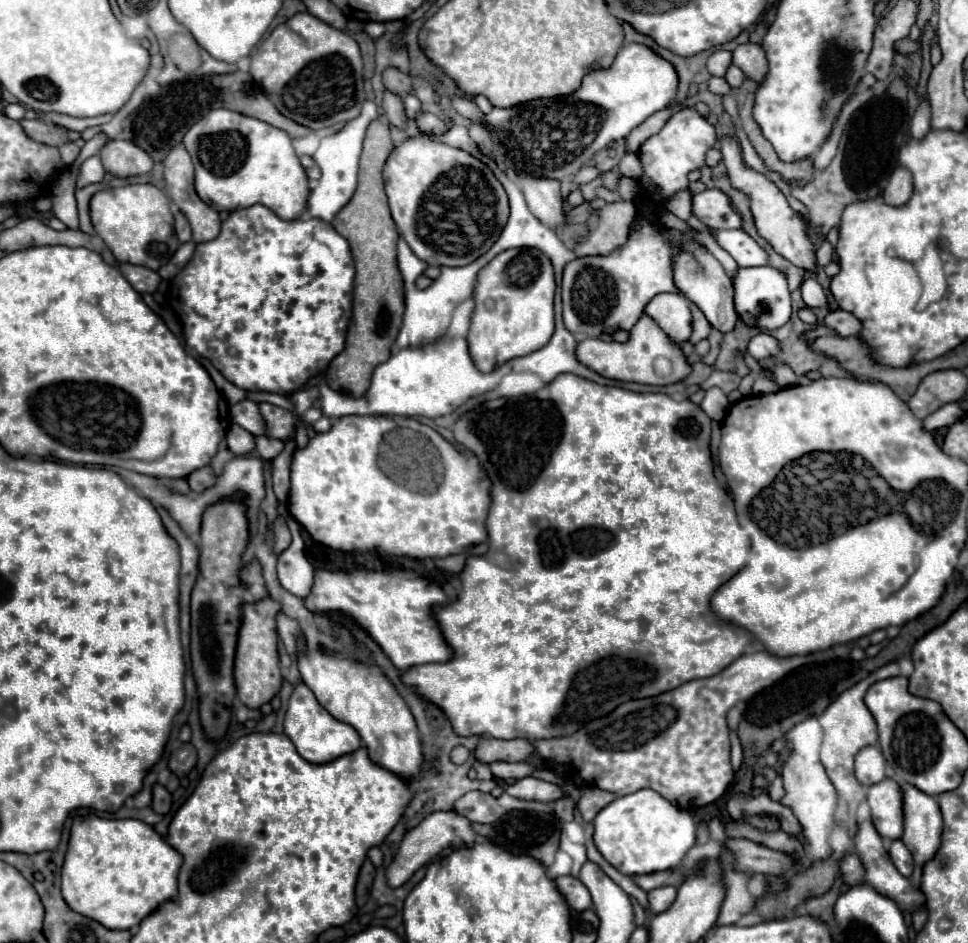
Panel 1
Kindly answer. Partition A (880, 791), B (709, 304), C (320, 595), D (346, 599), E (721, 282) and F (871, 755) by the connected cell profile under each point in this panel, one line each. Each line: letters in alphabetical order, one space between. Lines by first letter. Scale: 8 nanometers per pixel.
A
B E
C D
F

